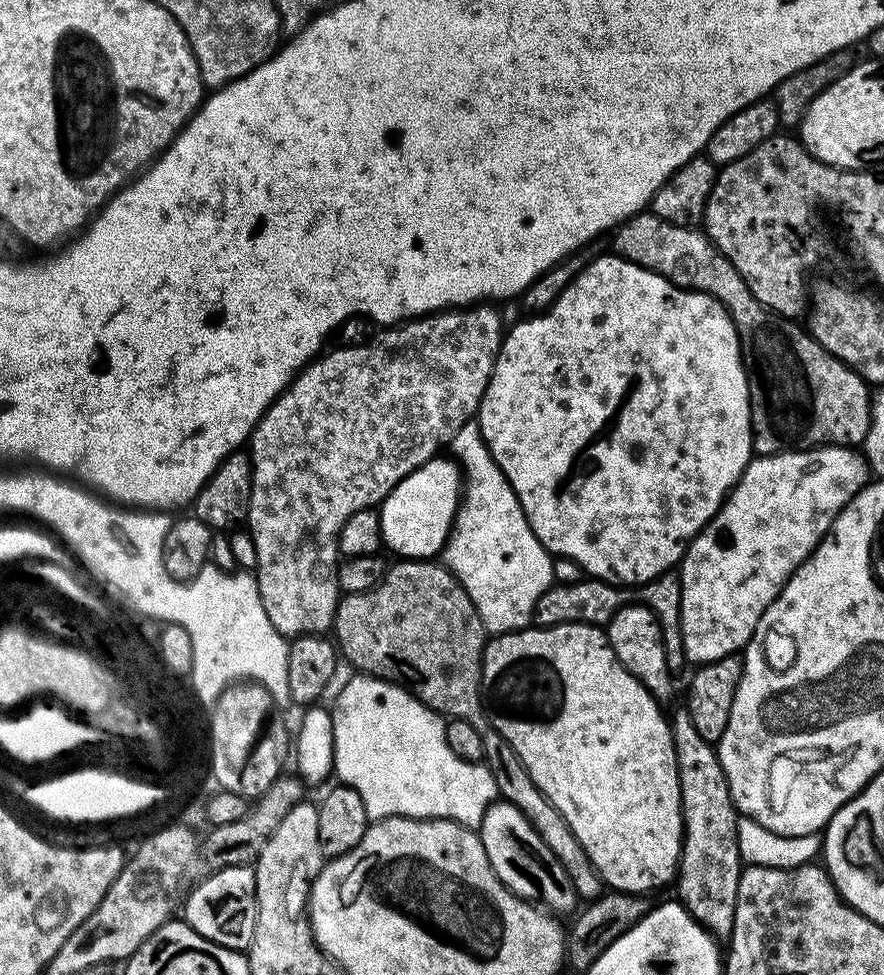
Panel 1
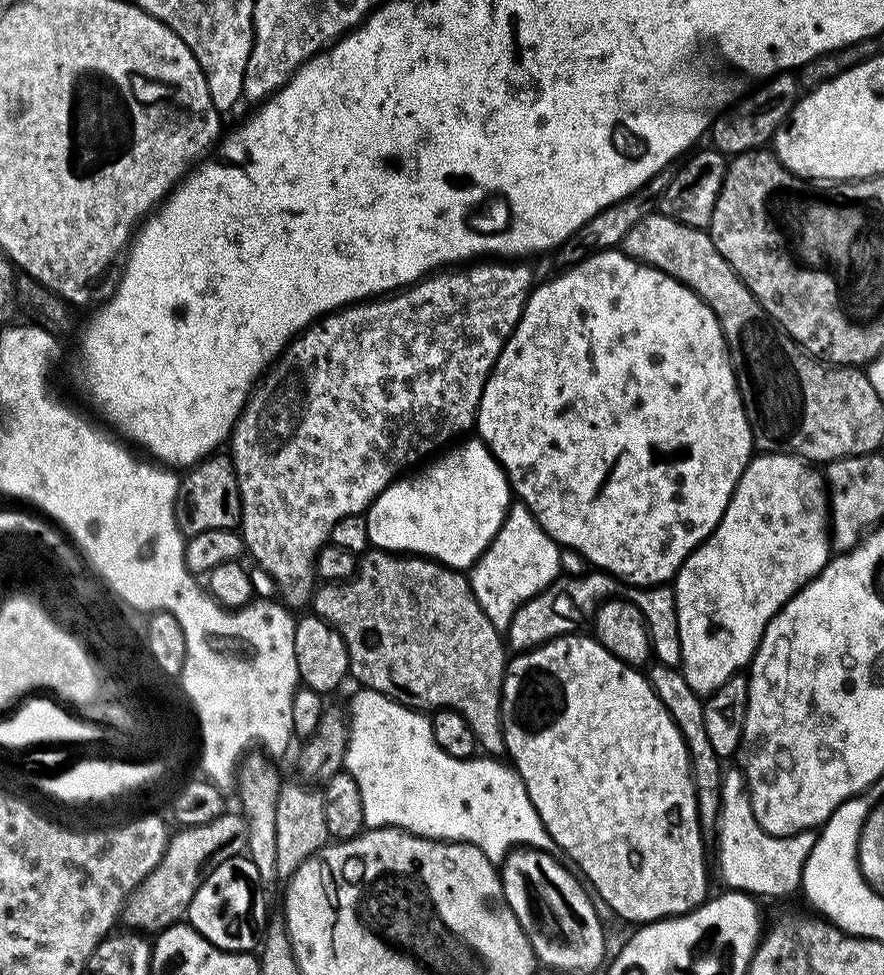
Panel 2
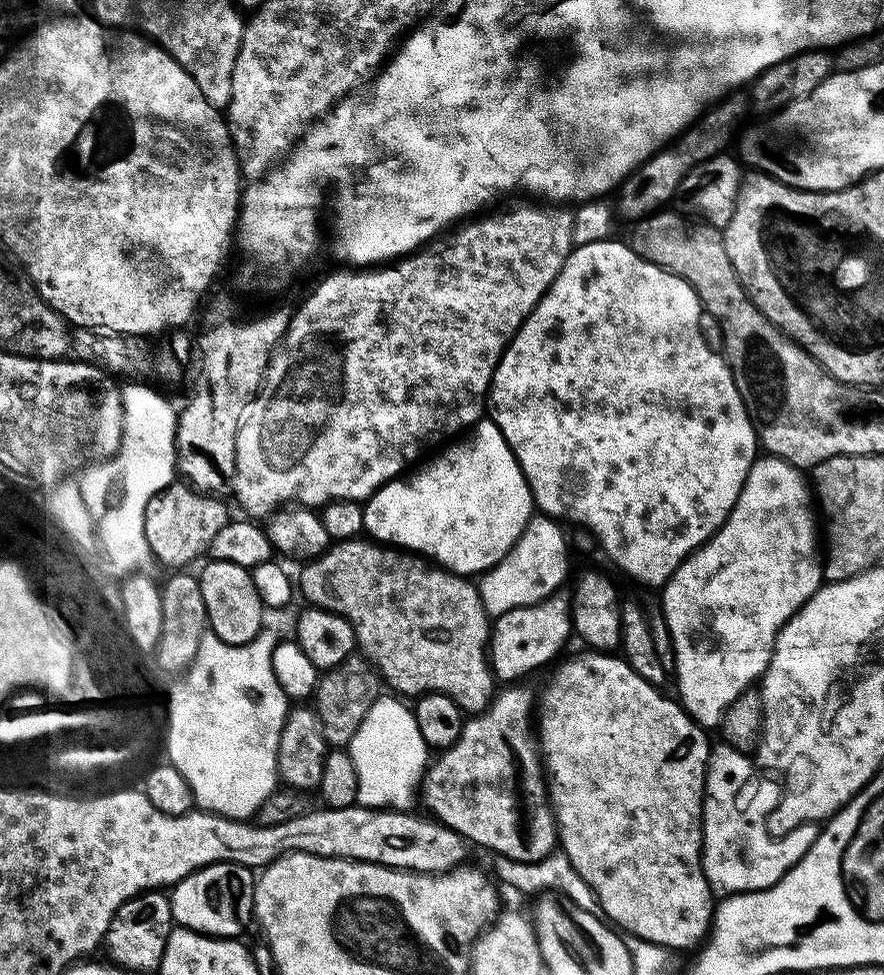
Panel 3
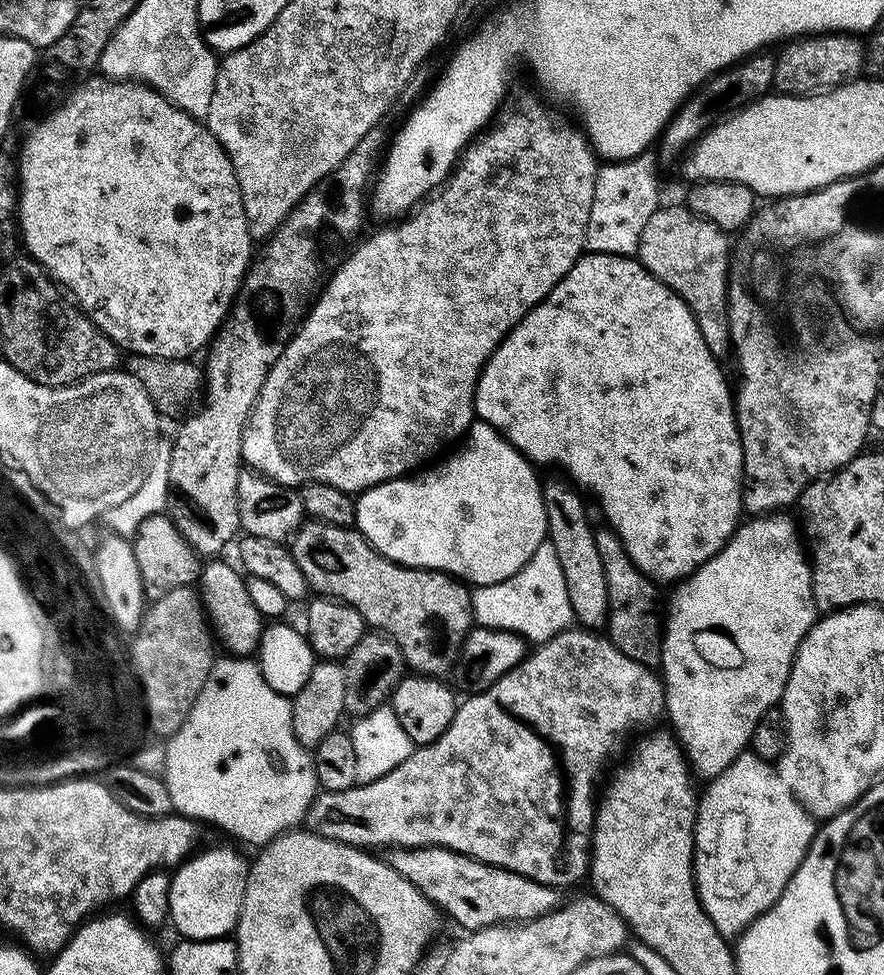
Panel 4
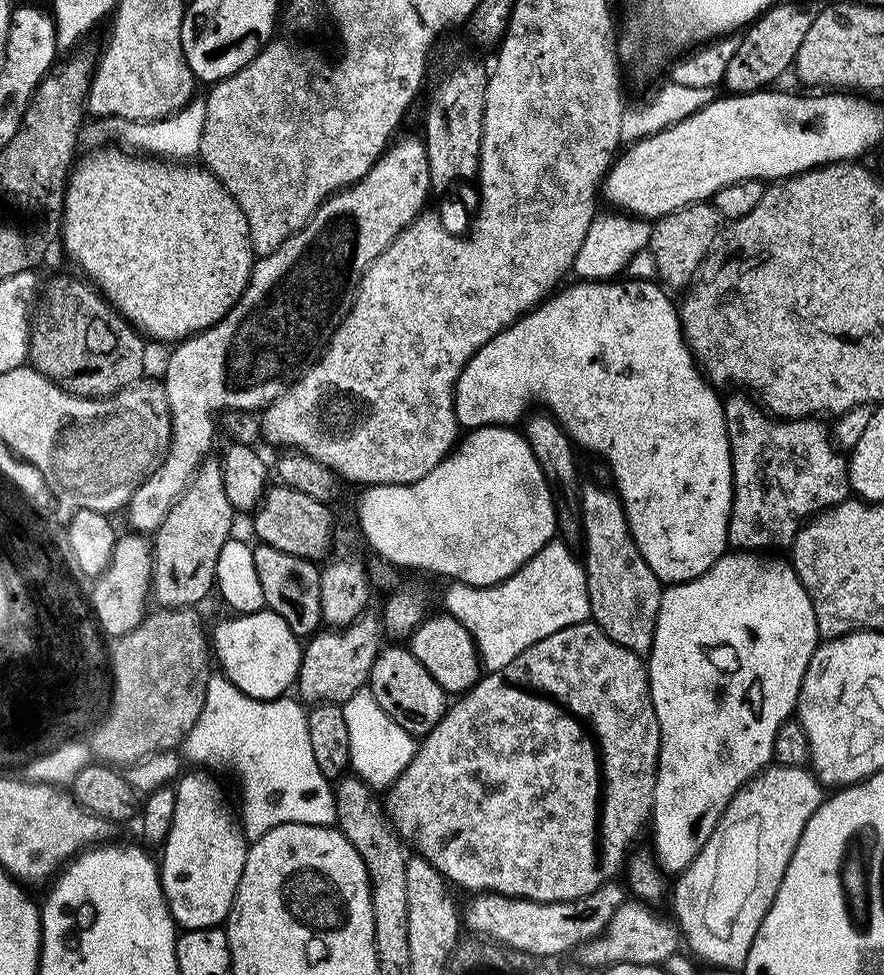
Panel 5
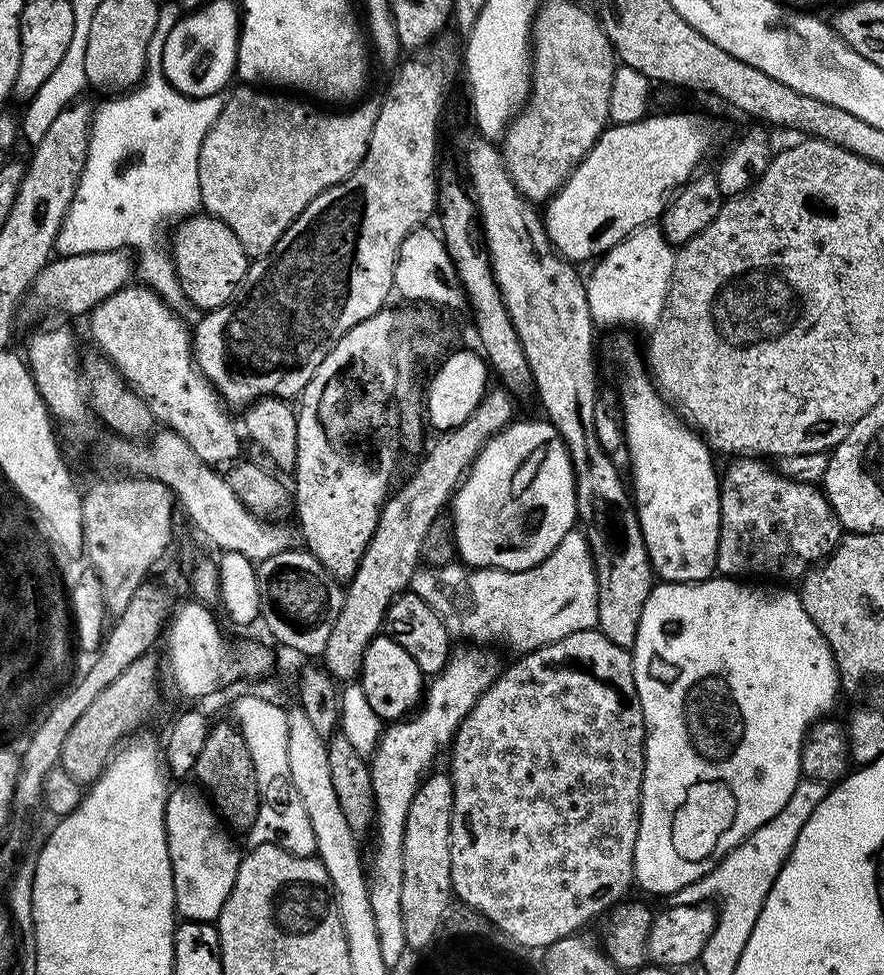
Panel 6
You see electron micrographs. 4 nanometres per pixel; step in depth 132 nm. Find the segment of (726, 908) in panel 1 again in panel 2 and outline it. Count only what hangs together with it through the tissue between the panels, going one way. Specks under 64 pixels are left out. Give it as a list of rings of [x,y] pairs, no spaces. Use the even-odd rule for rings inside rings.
[[[656,662],[647,669],[646,675],[654,694],[658,694],[658,698],[662,702],[662,706],[666,706],[670,718],[674,718],[674,726],[678,726],[684,739],[684,745],[688,748],[692,781],[696,787],[696,810],[700,814],[701,829],[715,829],[716,818],[720,815],[720,785],[723,783],[720,764],[722,764],[722,760],[717,756],[714,746],[710,746],[710,738],[706,735],[704,700],[694,690],[690,690],[690,682],[686,682],[680,668],[671,668]]]

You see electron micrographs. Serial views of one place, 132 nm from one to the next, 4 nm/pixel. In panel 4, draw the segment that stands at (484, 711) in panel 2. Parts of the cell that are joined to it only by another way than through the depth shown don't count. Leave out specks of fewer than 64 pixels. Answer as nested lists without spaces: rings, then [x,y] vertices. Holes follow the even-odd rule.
[[[312,520],[300,525],[290,541],[292,557],[298,562],[313,593],[354,606],[369,629],[384,632],[402,650],[404,663],[421,676],[443,677],[457,667],[460,647],[474,627],[472,593],[457,577],[427,568],[408,568],[386,558],[355,527],[343,528]]]

